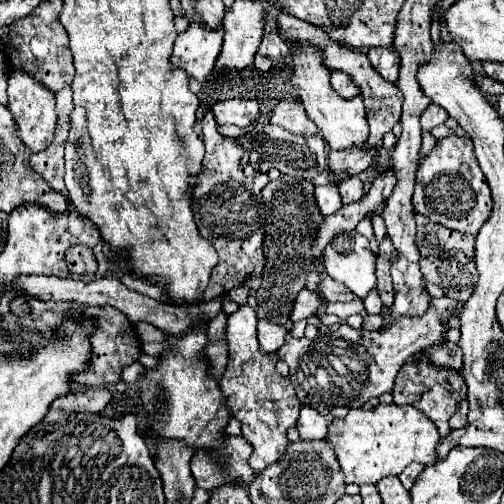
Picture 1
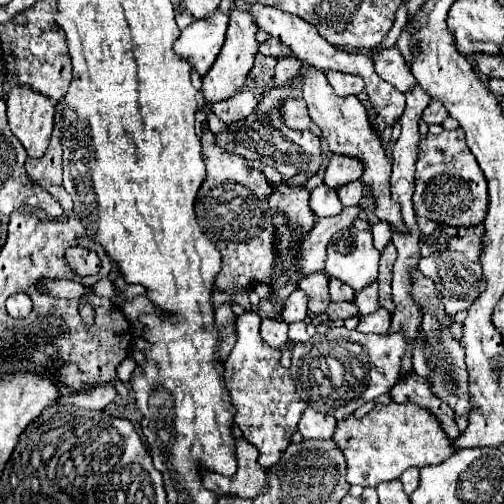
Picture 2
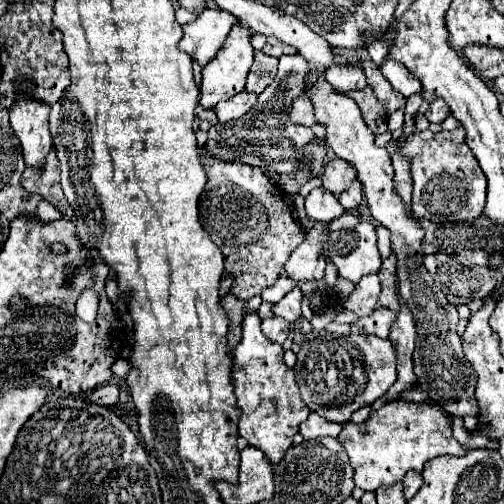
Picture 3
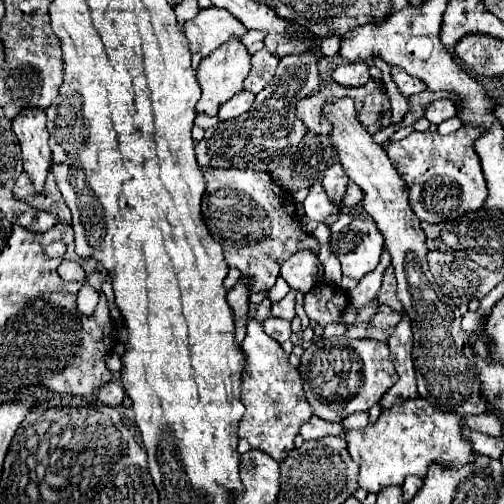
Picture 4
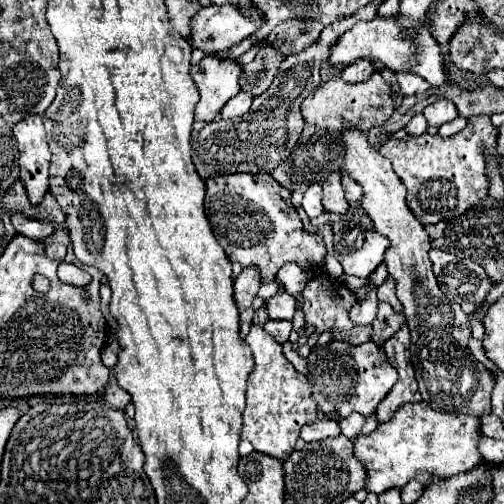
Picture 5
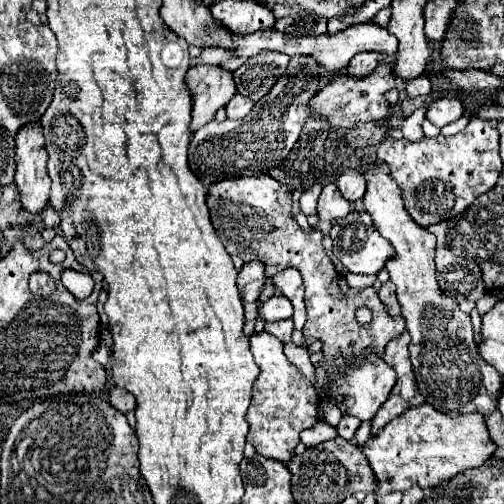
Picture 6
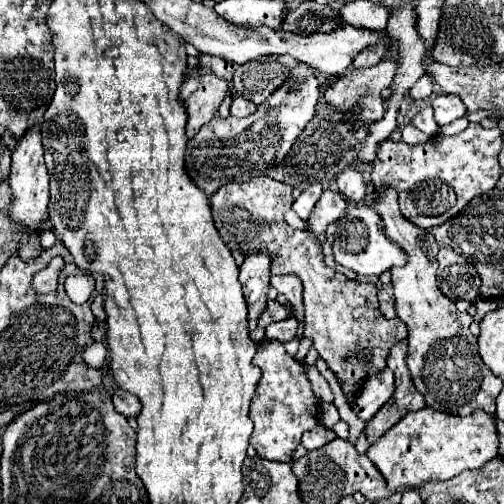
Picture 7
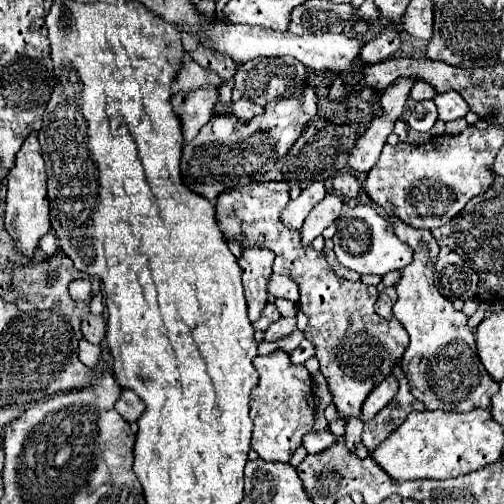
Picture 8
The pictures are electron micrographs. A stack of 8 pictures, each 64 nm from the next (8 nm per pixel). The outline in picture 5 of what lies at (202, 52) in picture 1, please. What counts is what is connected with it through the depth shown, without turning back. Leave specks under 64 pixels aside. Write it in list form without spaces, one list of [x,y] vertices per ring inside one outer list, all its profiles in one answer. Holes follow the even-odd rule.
[[[208,6],[196,14],[192,20],[192,48],[202,50],[204,54],[224,52],[236,46],[240,40],[250,36],[262,26],[262,12],[250,12],[250,18],[238,12],[234,6]]]

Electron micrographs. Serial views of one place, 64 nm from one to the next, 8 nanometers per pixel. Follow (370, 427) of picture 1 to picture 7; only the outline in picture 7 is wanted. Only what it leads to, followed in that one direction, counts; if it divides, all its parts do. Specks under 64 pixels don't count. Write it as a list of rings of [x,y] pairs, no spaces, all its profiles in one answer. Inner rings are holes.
[[[432,408],[408,412],[404,420],[394,424],[376,444],[370,444],[366,456],[380,470],[390,492],[404,486],[420,486],[426,482],[444,482],[464,470],[484,466],[498,456],[498,436],[494,416],[476,410],[468,416],[452,416]]]

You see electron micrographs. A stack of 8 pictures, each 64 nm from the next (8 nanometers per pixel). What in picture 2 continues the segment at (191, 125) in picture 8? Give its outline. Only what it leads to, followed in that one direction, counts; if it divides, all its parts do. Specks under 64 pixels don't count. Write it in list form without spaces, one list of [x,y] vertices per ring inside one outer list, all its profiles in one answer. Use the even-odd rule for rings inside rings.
[[[232,10],[230,12],[226,42],[224,42],[214,66],[210,68],[210,72],[202,80],[202,94],[204,94],[204,100],[208,104],[234,96],[234,92],[244,84],[244,78],[254,64],[254,56],[258,54],[256,32],[258,32],[258,28],[256,28],[256,22],[252,20],[250,12],[244,12],[244,10]]]

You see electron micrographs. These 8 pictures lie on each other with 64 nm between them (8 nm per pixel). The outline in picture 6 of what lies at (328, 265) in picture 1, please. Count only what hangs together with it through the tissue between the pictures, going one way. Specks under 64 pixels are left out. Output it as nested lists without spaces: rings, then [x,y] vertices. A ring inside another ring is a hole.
[[[350,212],[346,218],[338,220],[340,232],[334,238],[334,256],[344,264],[344,268],[352,274],[376,274],[380,268],[384,268],[386,260],[392,258],[394,248],[390,240],[378,234],[378,230],[372,224],[372,218],[368,212]]]

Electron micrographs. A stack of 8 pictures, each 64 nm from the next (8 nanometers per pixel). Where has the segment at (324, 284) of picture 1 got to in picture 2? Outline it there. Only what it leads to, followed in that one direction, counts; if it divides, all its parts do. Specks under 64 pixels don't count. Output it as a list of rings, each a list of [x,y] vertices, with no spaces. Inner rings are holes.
[[[330,278],[330,300],[332,302],[340,302],[340,300],[354,300],[354,290],[346,284],[342,284],[336,278]]]

